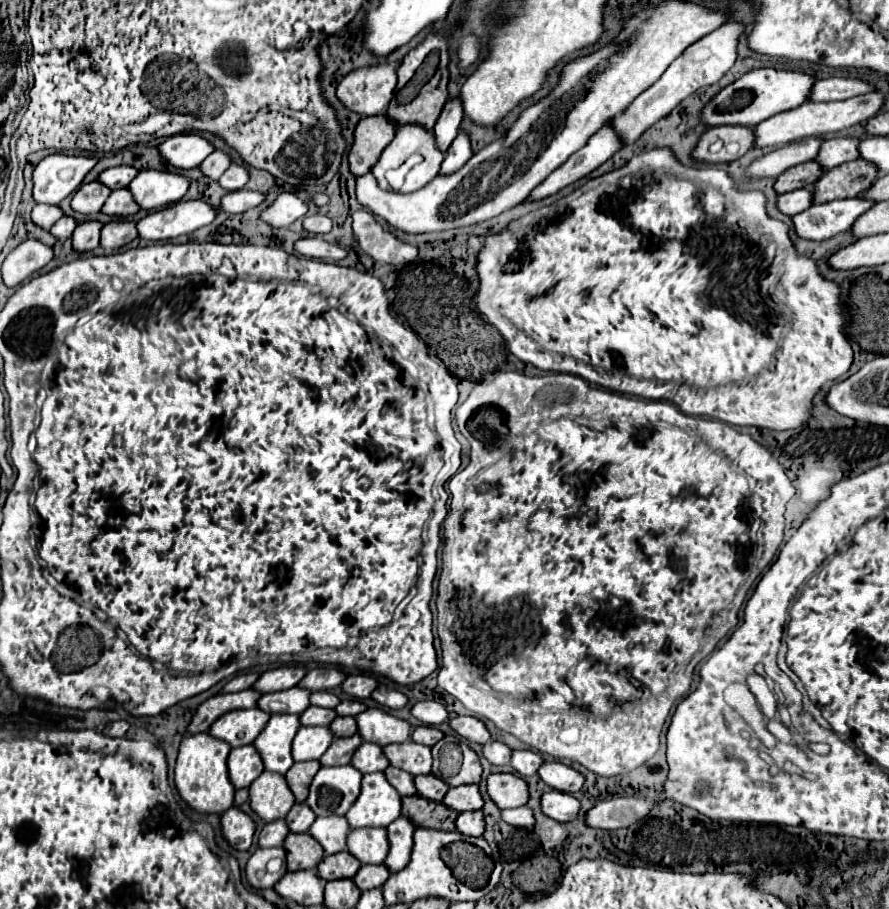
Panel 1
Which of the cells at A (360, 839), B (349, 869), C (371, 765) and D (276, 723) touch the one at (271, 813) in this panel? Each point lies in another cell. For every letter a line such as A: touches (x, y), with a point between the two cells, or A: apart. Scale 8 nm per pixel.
A: apart
B: apart
C: apart
D: touches (274, 772)

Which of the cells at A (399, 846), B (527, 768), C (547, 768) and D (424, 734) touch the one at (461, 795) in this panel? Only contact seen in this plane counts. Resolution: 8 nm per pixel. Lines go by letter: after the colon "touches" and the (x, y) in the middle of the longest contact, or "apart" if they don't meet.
A: apart
B: apart
C: apart
D: apart

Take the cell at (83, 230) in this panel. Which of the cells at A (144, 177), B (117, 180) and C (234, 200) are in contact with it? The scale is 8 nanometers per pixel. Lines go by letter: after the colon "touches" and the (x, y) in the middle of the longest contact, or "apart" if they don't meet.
A: apart
B: apart
C: apart

